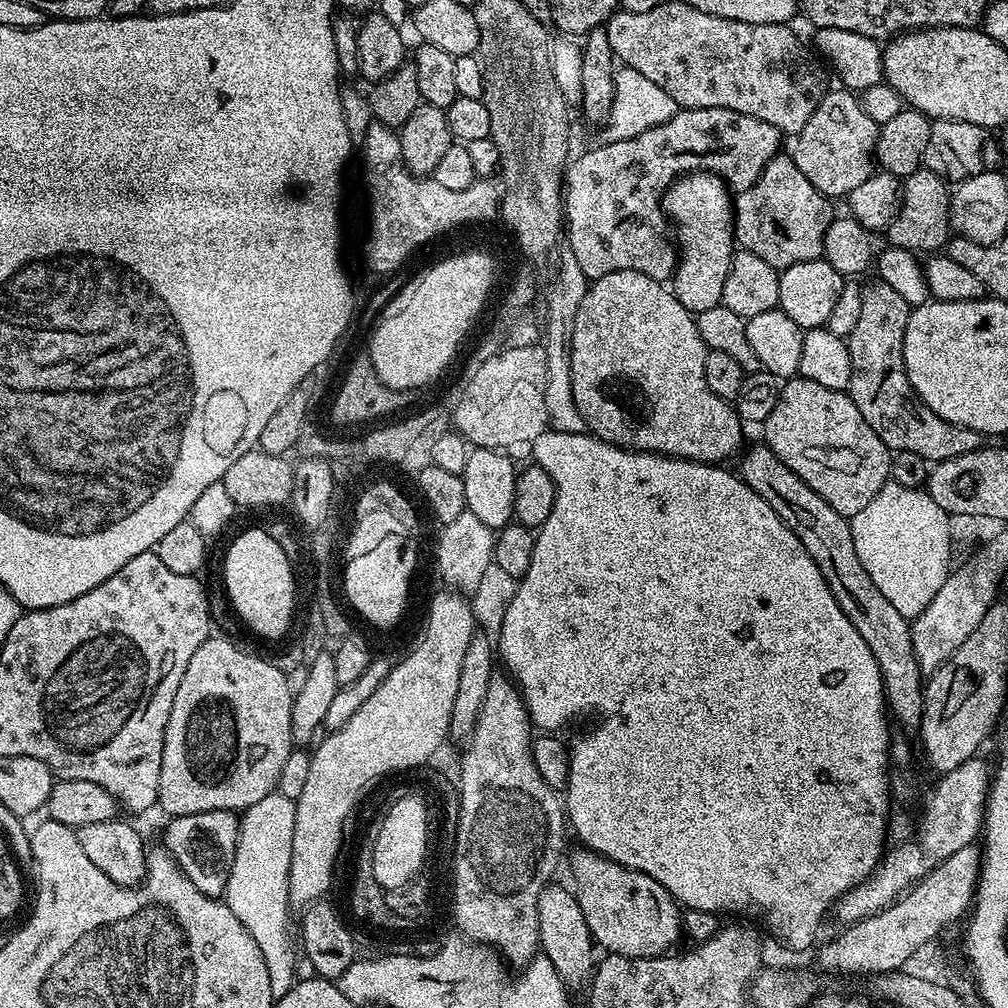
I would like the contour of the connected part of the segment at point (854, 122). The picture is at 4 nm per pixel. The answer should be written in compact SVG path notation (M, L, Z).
M851 91L825 92L818 110L810 114L810 122L795 133L796 145L790 149L792 161L814 182L820 193L829 198L851 197L857 186L874 175L876 139L880 133L875 120L863 108L861 101Z

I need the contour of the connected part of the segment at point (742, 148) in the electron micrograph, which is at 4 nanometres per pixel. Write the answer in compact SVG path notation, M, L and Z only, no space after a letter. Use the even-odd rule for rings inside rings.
M680 108L674 118L662 122L634 138L600 142L597 148L592 148L589 152L582 153L577 160L575 157L566 168L564 215L566 217L566 233L570 236L572 253L582 268L582 274L587 276L589 281L593 281L602 278L606 274L614 274L614 270L638 270L638 274L646 274L655 280L661 282L671 281L676 274L678 248L670 235L670 224L666 219L664 210L664 193L667 192L673 180L689 172L715 172L733 193L745 192L750 190L750 186L754 186L754 182L758 182L764 167L781 151L780 140L782 140L782 133L774 126L770 126L770 122L762 122L762 118L750 118L750 114L738 114L738 110L726 110L725 108Z

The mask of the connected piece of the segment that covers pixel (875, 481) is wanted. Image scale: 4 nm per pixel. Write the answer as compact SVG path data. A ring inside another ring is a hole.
M797 375L791 380L783 381L778 402L774 402L774 410L770 410L770 418L766 418L762 425L763 443L767 444L814 494L822 494L838 514L851 518L863 510L874 499L874 494L882 490L882 486L890 479L892 471L893 453L870 430L870 422L858 414L858 406L854 406L847 391L829 390L818 382L810 382L810 378Z

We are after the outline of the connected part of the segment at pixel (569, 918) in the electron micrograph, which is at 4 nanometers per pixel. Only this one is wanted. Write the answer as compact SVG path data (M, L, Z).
M549 886L542 890L538 898L538 930L540 931L540 948L554 966L557 974L564 979L565 985L589 983L594 971L592 948L594 941L586 926L582 906L578 906L576 893L571 887L556 888Z

